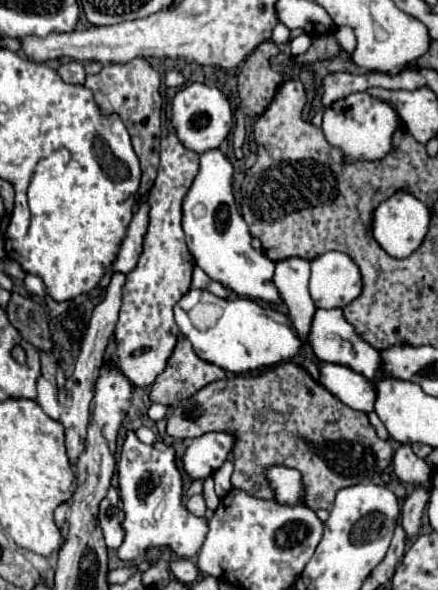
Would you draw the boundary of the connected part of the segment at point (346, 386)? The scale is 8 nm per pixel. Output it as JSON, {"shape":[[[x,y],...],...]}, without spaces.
{"shape":[[[317,362],[321,370],[319,382],[341,402],[345,402],[349,408],[369,414],[375,404],[375,388],[371,388],[371,382],[357,372],[351,372],[351,368]]]}

